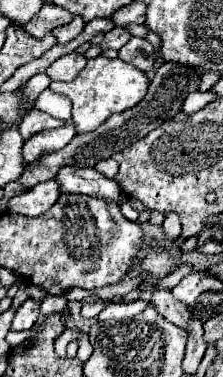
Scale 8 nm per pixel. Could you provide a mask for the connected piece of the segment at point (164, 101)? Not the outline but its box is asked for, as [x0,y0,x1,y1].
[16,62,202,188]

